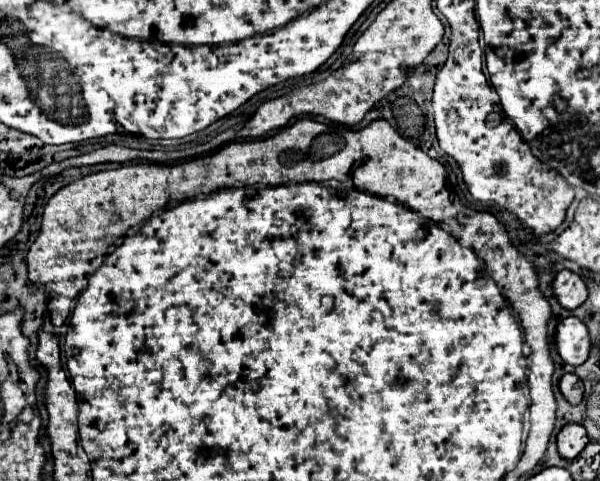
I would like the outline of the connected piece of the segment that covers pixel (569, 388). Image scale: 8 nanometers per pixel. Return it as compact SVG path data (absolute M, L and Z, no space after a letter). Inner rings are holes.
M564 374L560 380L560 392L564 394L564 398L570 404L580 404L582 402L582 394L584 394L584 384L576 374Z

